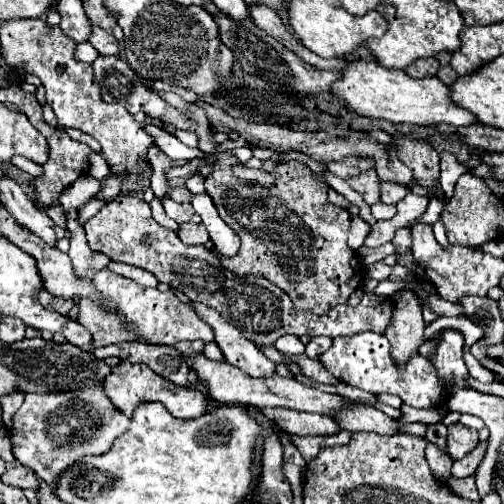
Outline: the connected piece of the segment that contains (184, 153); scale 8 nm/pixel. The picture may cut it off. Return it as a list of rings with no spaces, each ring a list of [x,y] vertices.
[[[148,124],[147,132],[155,138],[155,145],[161,146],[161,151],[173,160],[202,158],[206,162],[215,162],[215,156],[207,156],[198,148],[190,148],[179,141],[175,136],[153,124]]]

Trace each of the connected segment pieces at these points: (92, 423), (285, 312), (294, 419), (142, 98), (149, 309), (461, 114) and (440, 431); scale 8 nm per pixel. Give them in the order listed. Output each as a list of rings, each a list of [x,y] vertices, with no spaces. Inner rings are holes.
[[[81,388],[79,392],[27,394],[23,406],[13,416],[13,454],[37,472],[41,480],[55,486],[57,480],[83,456],[101,456],[111,450],[115,438],[127,432],[131,418],[123,416],[99,388]]]
[[[133,194],[117,196],[111,202],[107,202],[91,220],[87,220],[85,230],[91,250],[101,252],[115,262],[125,262],[145,268],[151,274],[155,274],[159,282],[167,282],[169,286],[185,292],[193,302],[215,308],[223,316],[223,320],[227,320],[227,324],[235,324],[235,328],[239,328],[239,332],[243,332],[243,336],[247,336],[247,340],[251,340],[259,348],[275,344],[275,340],[285,334],[295,334],[295,336],[309,334],[309,336],[329,336],[329,338],[353,336],[361,332],[383,334],[393,316],[393,298],[375,296],[373,292],[363,294],[357,306],[339,304],[337,308],[331,308],[331,312],[323,316],[311,312],[299,312],[293,308],[293,302],[287,296],[287,292],[275,288],[271,280],[253,274],[237,276],[227,268],[223,268],[219,256],[207,246],[183,244],[175,232],[159,226],[151,216],[149,204]],[[145,234],[153,238],[151,246],[143,244]]]
[[[259,408],[269,420],[279,424],[285,432],[297,436],[331,436],[341,432],[341,426],[333,416],[325,414],[307,414],[287,408]]]
[[[99,56],[93,62],[95,80],[99,80],[103,88],[103,98],[107,102],[123,104],[131,114],[143,112],[149,118],[163,118],[167,112],[165,100],[161,100],[143,78],[129,68],[123,58],[117,56]]]
[[[103,268],[101,272],[95,274],[93,284],[97,292],[115,304],[115,312],[109,312],[103,308],[99,300],[81,300],[79,302],[79,318],[77,322],[87,328],[93,336],[91,344],[95,348],[103,348],[109,344],[117,342],[147,342],[147,344],[177,344],[177,342],[193,342],[193,340],[203,340],[213,342],[215,334],[209,324],[205,324],[195,310],[191,310],[187,304],[179,302],[179,298],[173,292],[159,292],[157,288],[143,288],[135,284],[129,278],[123,278],[119,274],[113,274],[111,270]]]
[[[351,60],[343,70],[343,78],[331,86],[337,100],[345,102],[353,112],[367,118],[383,118],[393,124],[417,124],[435,126],[451,124],[455,128],[471,126],[477,118],[451,100],[451,88],[437,76],[415,80],[403,70],[387,70],[377,62]]]
[[[429,424],[427,426],[427,434],[425,434],[425,442],[435,444],[437,448],[445,450],[447,448],[447,427],[439,424]]]

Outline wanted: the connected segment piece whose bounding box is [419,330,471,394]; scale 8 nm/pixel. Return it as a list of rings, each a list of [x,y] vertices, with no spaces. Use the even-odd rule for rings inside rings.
[[[445,330],[443,340],[437,342],[430,340],[419,348],[419,353],[433,362],[433,366],[437,368],[439,384],[449,394],[455,394],[461,388],[471,390],[467,382],[469,370],[463,360],[463,346],[465,346],[463,334],[459,334],[457,330]]]

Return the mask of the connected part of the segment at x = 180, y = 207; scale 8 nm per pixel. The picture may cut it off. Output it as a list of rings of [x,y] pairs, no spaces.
[[[165,198],[163,208],[165,208],[167,216],[173,218],[175,222],[179,222],[179,224],[183,224],[183,222],[201,222],[199,214],[191,208],[191,204],[179,204],[171,198]]]

